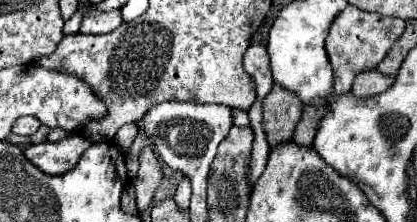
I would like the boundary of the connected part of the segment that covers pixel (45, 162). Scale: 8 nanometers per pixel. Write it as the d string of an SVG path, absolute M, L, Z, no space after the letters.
M73 133L57 143L45 141L39 145L27 145L27 147L23 147L23 155L35 167L39 167L43 173L61 175L61 173L73 169L73 165L77 165L81 153L89 145L91 145L89 139L81 137L79 133Z

